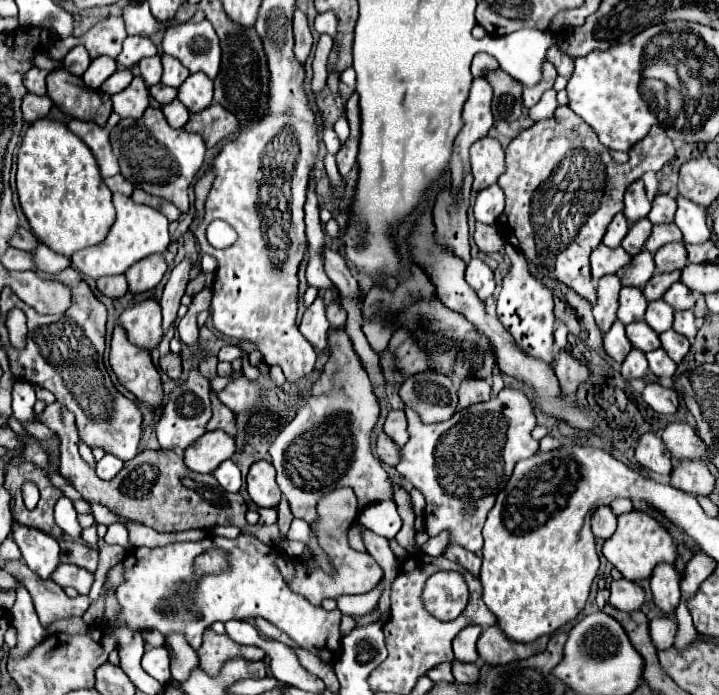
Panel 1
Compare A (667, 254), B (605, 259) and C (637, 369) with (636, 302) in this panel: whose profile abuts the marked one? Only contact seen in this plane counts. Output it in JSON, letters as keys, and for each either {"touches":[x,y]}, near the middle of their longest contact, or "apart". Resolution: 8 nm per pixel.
{"A":"apart","B":"apart","C":"apart"}

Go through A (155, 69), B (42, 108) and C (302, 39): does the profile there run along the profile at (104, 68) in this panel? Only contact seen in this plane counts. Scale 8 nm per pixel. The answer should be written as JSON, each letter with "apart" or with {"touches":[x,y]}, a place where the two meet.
{"A":"apart","B":"apart","C":"apart"}

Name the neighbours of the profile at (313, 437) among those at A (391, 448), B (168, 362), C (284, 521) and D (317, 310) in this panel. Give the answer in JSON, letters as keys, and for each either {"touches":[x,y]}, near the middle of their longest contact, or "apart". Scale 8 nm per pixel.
{"A":{"touches":[374,451]},"B":"apart","C":{"touches":[289,506]},"D":{"touches":[328,339]}}

